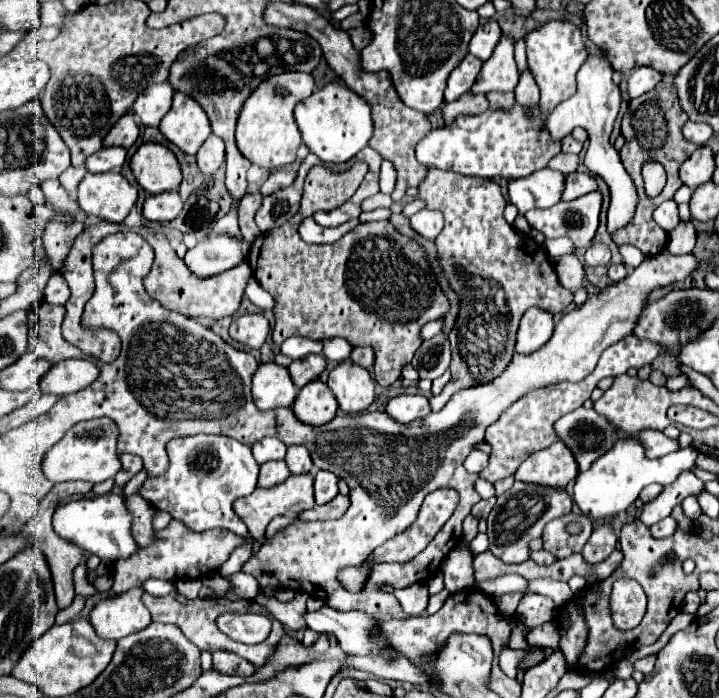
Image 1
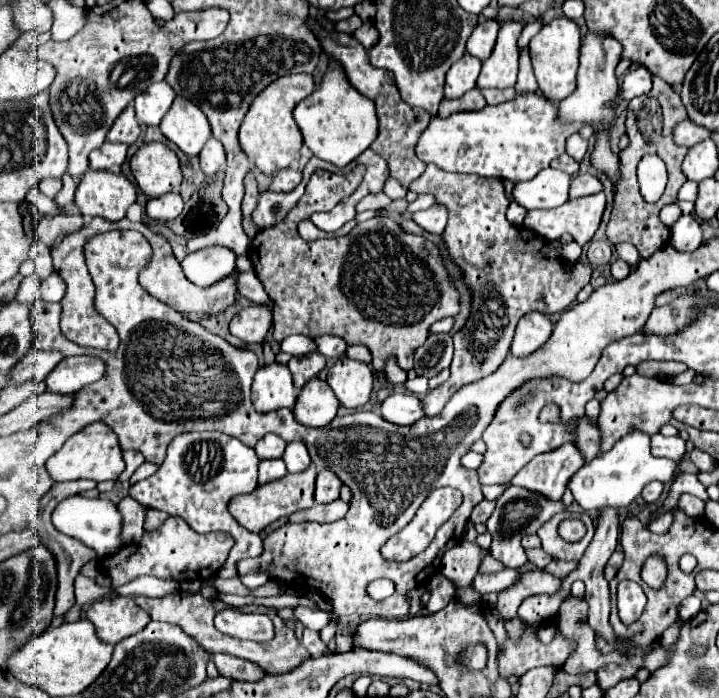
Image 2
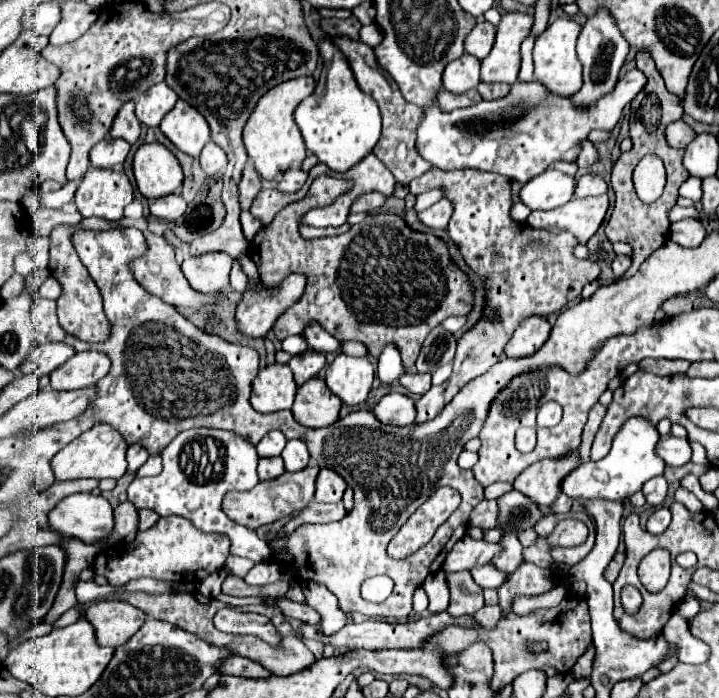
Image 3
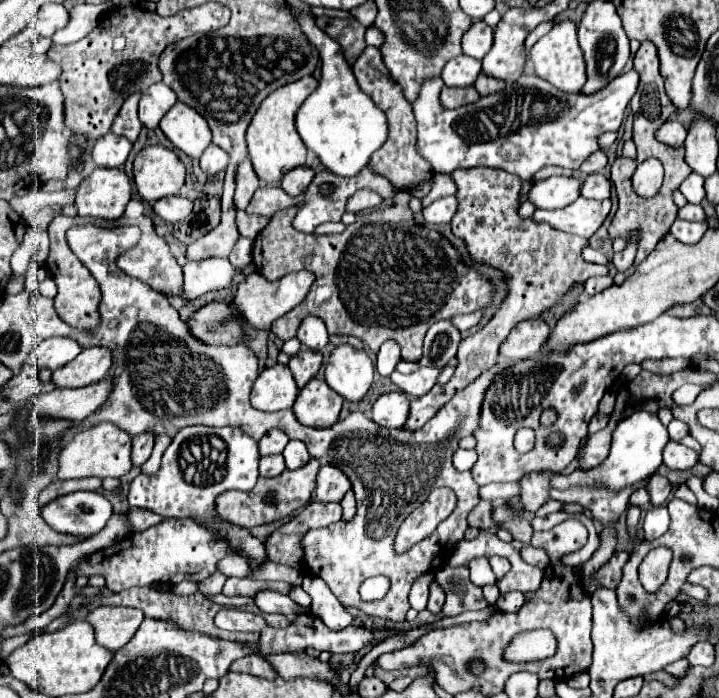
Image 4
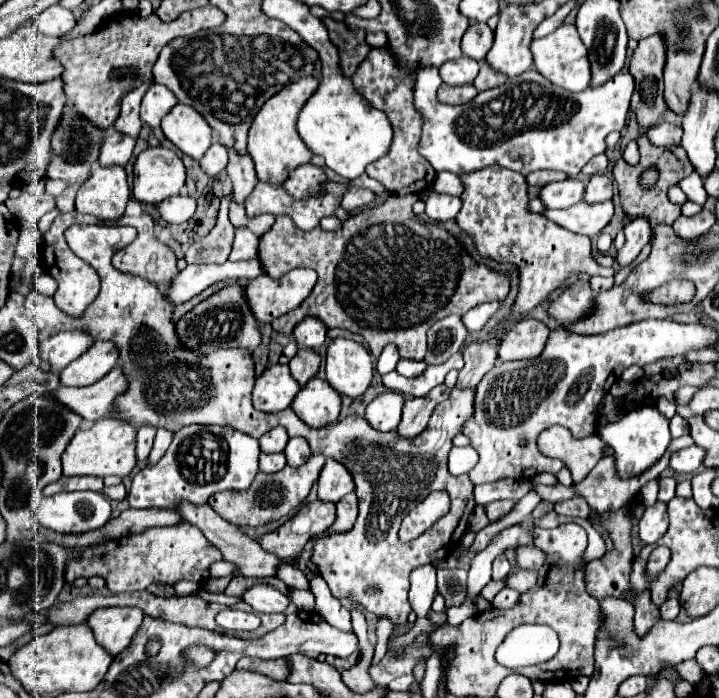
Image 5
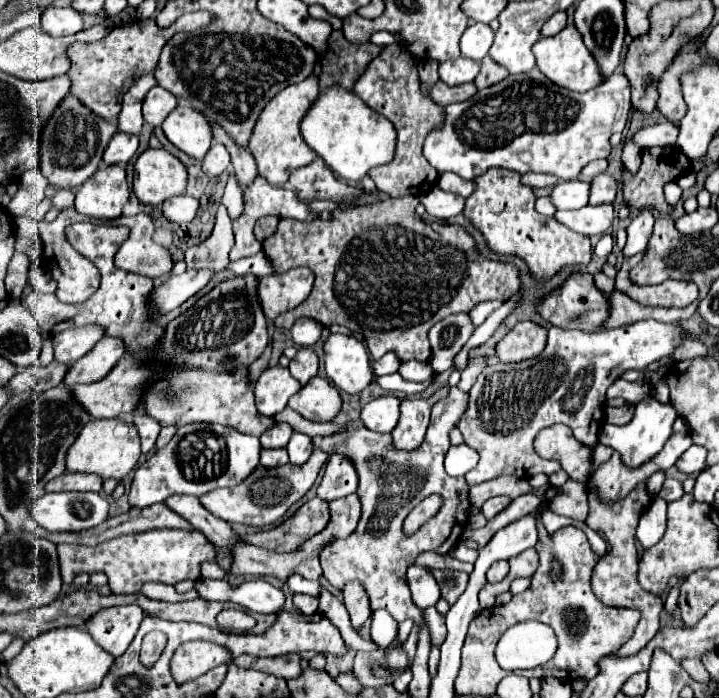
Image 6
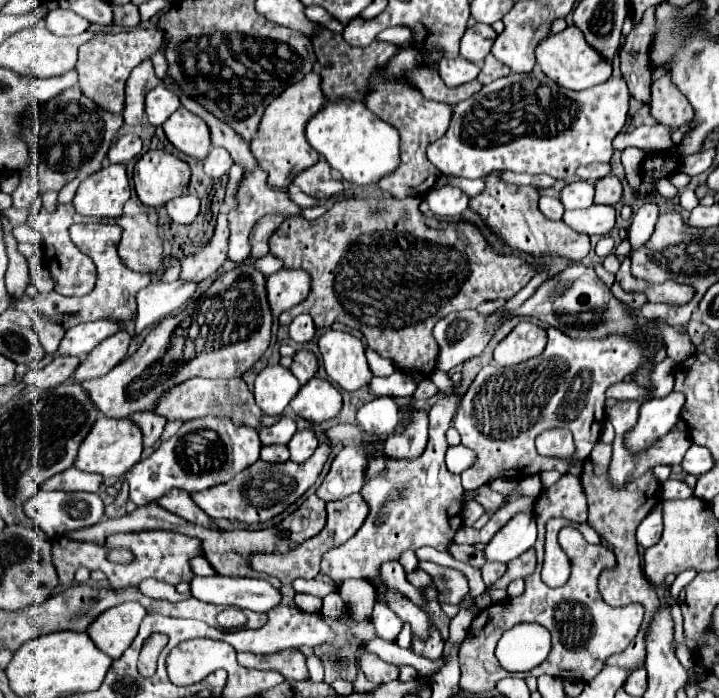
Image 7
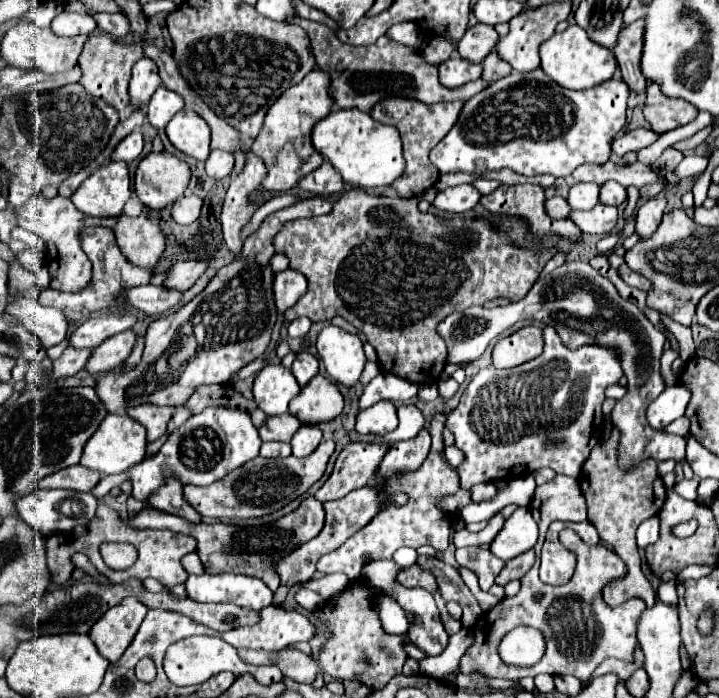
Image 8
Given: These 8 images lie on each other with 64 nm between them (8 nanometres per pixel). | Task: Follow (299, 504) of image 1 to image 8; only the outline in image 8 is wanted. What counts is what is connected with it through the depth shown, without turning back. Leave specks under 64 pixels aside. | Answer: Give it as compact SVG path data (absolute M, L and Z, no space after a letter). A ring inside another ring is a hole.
M324 440L310 456L306 458L254 458L236 472L228 472L228 476L212 482L210 486L184 486L184 498L192 508L196 508L202 516L210 518L254 518L272 514L298 496L302 496L314 482L318 482L326 470L326 464L334 452L334 440Z

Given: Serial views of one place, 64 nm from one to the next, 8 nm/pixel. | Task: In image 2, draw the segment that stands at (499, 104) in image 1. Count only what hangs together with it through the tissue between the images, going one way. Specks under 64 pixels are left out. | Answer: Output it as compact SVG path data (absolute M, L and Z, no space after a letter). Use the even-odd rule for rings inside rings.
M486 88L486 90L480 90L482 96L486 98L488 104L502 104L506 100L512 100L512 96L516 94L514 88L504 88L504 90L496 90L496 88Z

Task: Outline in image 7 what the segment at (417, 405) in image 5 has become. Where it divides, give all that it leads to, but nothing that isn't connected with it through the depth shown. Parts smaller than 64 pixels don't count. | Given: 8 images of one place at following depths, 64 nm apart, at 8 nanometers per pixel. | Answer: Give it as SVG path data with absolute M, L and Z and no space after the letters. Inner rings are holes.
M416 410L402 436L388 436L382 456L394 460L416 460L416 456L424 452L426 442L428 442L428 416L422 410Z

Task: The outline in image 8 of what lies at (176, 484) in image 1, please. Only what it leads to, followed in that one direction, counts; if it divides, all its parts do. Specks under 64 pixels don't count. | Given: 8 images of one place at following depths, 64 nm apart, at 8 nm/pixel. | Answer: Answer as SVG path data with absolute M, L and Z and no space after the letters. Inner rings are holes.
M208 406L202 412L188 418L182 426L178 426L154 458L136 464L134 468L130 468L130 472L126 472L134 488L132 496L138 500L146 500L152 492L156 492L162 486L166 476L174 476L182 484L208 486L220 476L226 476L230 470L256 458L260 444L262 440L248 412L230 406Z

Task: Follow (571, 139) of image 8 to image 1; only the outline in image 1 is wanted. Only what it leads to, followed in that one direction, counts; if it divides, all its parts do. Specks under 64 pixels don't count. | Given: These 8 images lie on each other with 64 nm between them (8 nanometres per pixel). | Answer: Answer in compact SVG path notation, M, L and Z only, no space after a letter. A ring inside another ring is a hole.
M636 68L634 74L628 78L628 96L638 98L646 92L650 92L658 82L662 80L662 74L656 72L654 68ZM518 102L510 110L488 110L476 116L458 116L450 126L432 128L418 142L416 158L424 166L454 170L464 176L500 176L506 180L524 178L540 166L548 166L552 156L560 152L560 142L552 140L544 120L546 116L540 112L538 104L526 108Z

